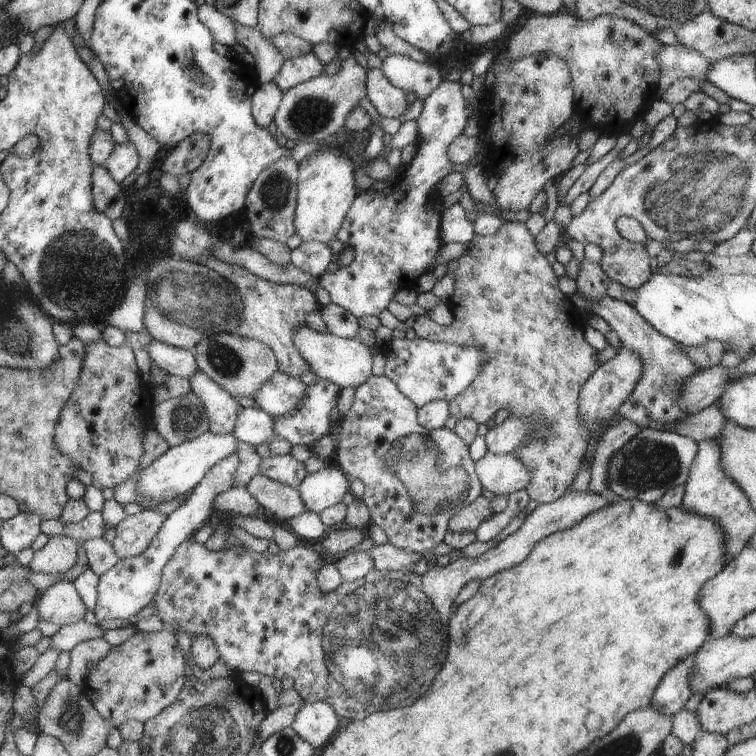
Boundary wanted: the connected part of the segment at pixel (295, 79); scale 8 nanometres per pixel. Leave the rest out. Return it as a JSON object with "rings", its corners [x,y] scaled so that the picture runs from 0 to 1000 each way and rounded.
{"rings":[[[413,67],[397,75],[377,79],[370,97],[366,97],[366,101],[360,107],[374,122],[378,122],[399,108],[426,99],[430,90],[426,79],[429,78],[421,79],[418,71]]]}

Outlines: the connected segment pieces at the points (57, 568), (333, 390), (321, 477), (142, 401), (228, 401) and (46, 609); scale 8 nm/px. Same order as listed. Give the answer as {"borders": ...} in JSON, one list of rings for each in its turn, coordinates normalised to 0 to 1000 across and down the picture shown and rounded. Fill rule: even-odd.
{"borders":[[[[90,709],[66,710],[65,717],[50,728],[37,751],[45,758],[86,759],[99,750],[104,717]]],[[[422,501],[415,509],[406,511],[406,516],[409,521],[397,541],[377,550],[362,552],[362,573],[357,582],[369,575],[386,586],[386,589],[403,589],[410,593],[418,582],[422,582],[435,571],[437,546],[444,534],[444,525],[447,526],[451,515],[444,508],[437,507],[430,501]]],[[[440,611],[421,624],[409,626],[394,648],[403,672],[422,680],[450,665],[463,647],[463,634]]],[[[135,450],[127,452],[127,455],[115,456],[115,471],[112,472],[112,481],[110,483],[110,491],[104,501],[103,512],[99,515],[98,521],[95,521],[94,528],[89,530],[87,538],[83,541],[82,553],[78,556],[77,563],[73,566],[73,590],[83,603],[87,603],[93,610],[97,610],[111,624],[116,624],[116,627],[122,628],[123,642],[127,646],[132,648],[139,644],[151,647],[165,636],[173,634],[177,627],[183,627],[187,607],[192,601],[192,593],[189,591],[192,573],[201,562],[204,538],[206,537],[206,533],[201,532],[202,526],[200,519],[201,511],[198,511],[196,505],[190,505],[189,497],[187,496],[184,481],[179,474],[179,463],[175,462],[168,452],[156,459],[144,458]]],[[[266,491],[251,505],[255,521],[270,534],[276,569],[286,575],[308,573],[313,549],[321,542],[316,532]]],[[[79,767],[57,783],[45,808],[54,820],[82,829],[110,820],[115,803],[103,787],[98,769]]]]}

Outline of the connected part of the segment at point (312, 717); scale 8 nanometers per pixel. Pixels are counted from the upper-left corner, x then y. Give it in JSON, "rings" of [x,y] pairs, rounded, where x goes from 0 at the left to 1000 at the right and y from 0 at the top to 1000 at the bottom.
{"rings":[[[405,930],[386,955],[385,963],[417,989],[429,989],[450,960],[448,944],[437,931]]]}

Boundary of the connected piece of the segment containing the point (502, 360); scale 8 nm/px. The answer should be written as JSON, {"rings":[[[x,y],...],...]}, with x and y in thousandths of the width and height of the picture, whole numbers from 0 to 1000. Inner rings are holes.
{"rings":[[[669,292],[652,312],[638,313],[628,310],[627,316],[616,323],[619,331],[606,343],[594,345],[591,349],[594,353],[593,361],[601,360],[603,373],[601,390],[595,397],[598,399],[599,426],[593,429],[593,431],[579,430],[561,414],[550,418],[546,426],[546,434],[552,446],[557,446],[558,448],[602,454],[606,456],[627,454],[630,458],[635,456],[649,471],[649,476],[639,485],[639,489],[630,503],[627,503],[627,505],[602,529],[594,533],[598,552],[604,556],[624,553],[624,556],[635,562],[653,553],[660,542],[672,541],[675,544],[672,553],[697,554],[698,558],[709,557],[710,554],[721,554],[724,557],[724,563],[726,565],[726,573],[724,575],[705,575],[704,573],[697,573],[689,583],[690,589],[688,589],[681,597],[681,601],[679,601],[697,616],[697,622],[702,626],[702,635],[698,638],[694,648],[698,651],[698,655],[701,655],[702,661],[714,667],[728,665],[741,660],[747,651],[750,651],[751,643],[757,639],[757,635],[761,634],[761,626],[766,623],[769,607],[775,601],[775,593],[780,579],[771,560],[766,556],[766,520],[770,517],[771,509],[776,507],[787,491],[791,489],[794,480],[790,478],[791,464],[783,460],[772,447],[775,430],[770,423],[767,409],[762,406],[755,394],[746,389],[739,381],[739,368],[733,362],[731,352],[728,352],[724,339],[709,327],[708,313],[701,310],[702,303],[704,302],[697,299],[693,294]]]}

